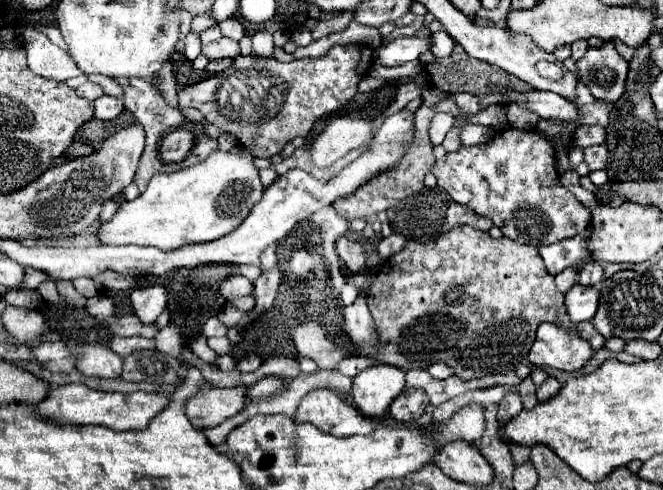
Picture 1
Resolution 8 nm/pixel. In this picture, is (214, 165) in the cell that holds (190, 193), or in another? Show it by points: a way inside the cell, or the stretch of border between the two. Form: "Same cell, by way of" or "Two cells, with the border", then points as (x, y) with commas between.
Same cell, by way of (204, 179)

